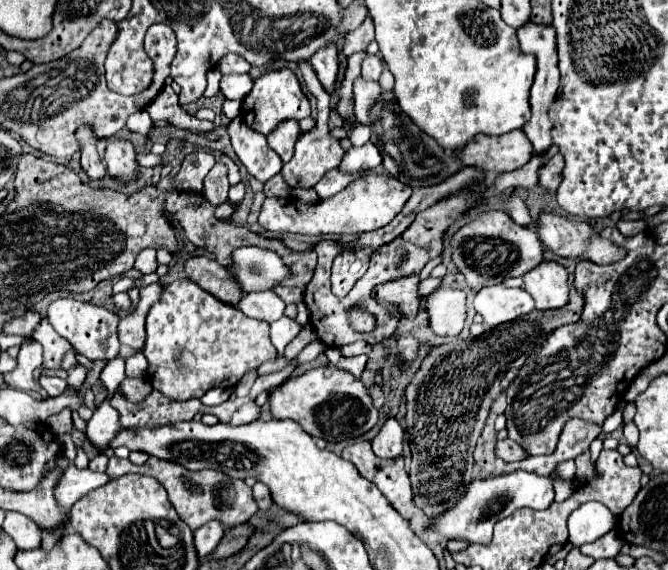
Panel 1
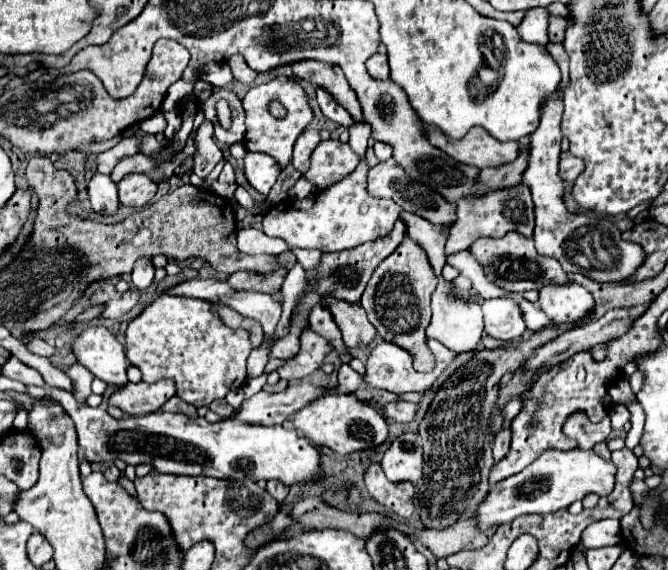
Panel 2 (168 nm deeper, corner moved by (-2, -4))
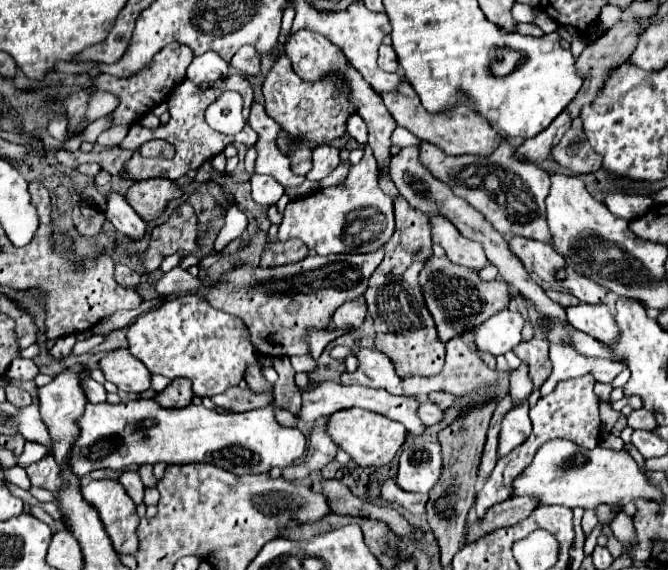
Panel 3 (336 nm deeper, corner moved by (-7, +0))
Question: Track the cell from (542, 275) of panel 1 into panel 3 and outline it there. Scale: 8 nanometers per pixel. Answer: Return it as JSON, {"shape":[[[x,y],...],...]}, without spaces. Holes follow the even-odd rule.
{"shape":[[[578,303],[564,307],[566,319],[580,331],[592,335],[594,339],[600,339],[604,343],[616,341],[616,321],[612,315],[612,309],[606,303]]]}

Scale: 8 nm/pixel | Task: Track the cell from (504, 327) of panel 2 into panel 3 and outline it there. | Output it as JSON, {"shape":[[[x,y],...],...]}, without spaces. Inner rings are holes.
{"shape":[[[502,309],[478,327],[476,347],[492,355],[502,355],[522,341],[522,327],[524,317],[516,309]]]}

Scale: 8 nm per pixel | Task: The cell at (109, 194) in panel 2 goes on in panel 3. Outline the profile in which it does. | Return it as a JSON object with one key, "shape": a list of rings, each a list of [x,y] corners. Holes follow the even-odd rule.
{"shape":[[[108,191],[106,193],[104,215],[120,233],[124,233],[124,235],[128,235],[132,239],[142,237],[144,231],[146,231],[144,219],[128,205],[124,195],[120,195],[118,191]]]}

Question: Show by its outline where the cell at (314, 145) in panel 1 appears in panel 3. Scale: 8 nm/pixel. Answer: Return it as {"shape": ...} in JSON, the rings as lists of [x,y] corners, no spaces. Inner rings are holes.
{"shape":[[[340,161],[340,165],[338,165],[328,177],[324,177],[324,179],[320,181],[320,187],[334,187],[334,185],[340,185],[340,183],[346,179],[350,167],[352,167],[350,161]]]}

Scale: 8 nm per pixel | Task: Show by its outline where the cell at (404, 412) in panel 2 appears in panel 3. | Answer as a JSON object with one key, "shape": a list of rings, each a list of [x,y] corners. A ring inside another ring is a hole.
{"shape":[[[426,401],[426,403],[420,403],[418,407],[418,417],[422,419],[422,423],[426,425],[432,425],[432,423],[438,423],[442,419],[442,409],[438,409],[432,401]]]}

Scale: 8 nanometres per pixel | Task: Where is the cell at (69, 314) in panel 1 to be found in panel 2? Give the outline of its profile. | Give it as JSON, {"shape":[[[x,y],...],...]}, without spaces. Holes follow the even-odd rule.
{"shape":[[[89,327],[71,343],[75,357],[95,377],[113,387],[125,387],[129,361],[123,345],[105,327]]]}

